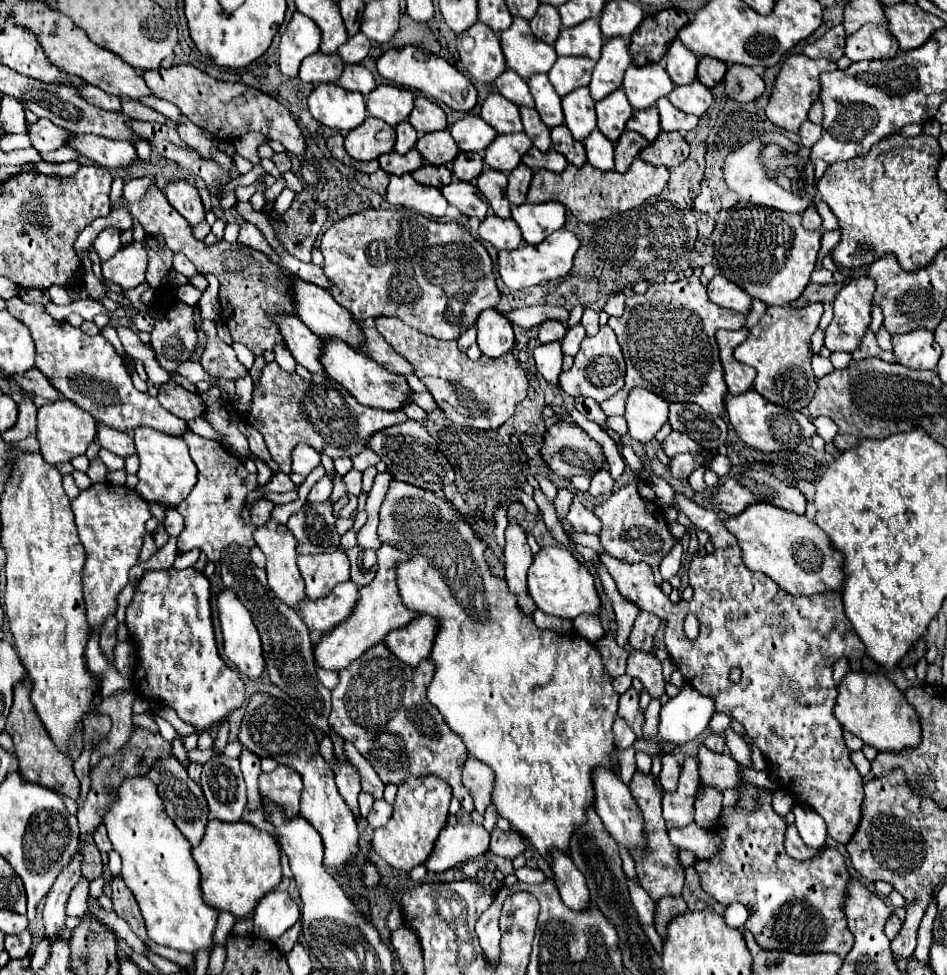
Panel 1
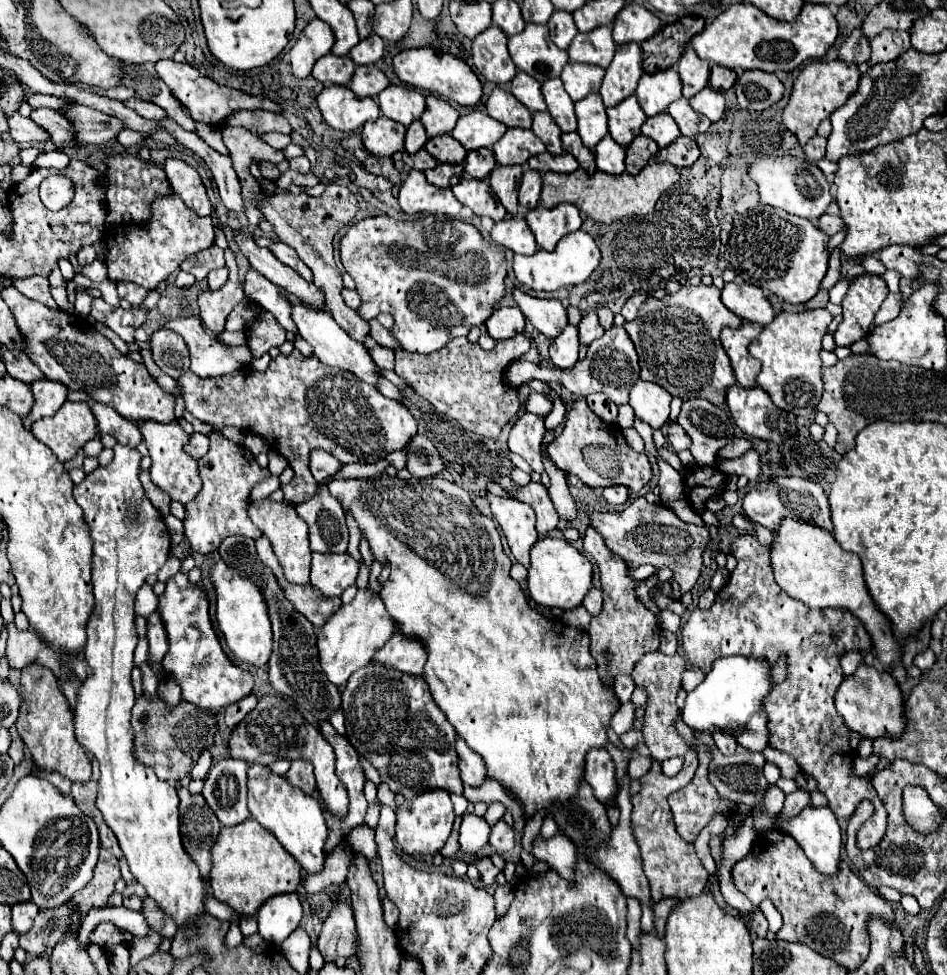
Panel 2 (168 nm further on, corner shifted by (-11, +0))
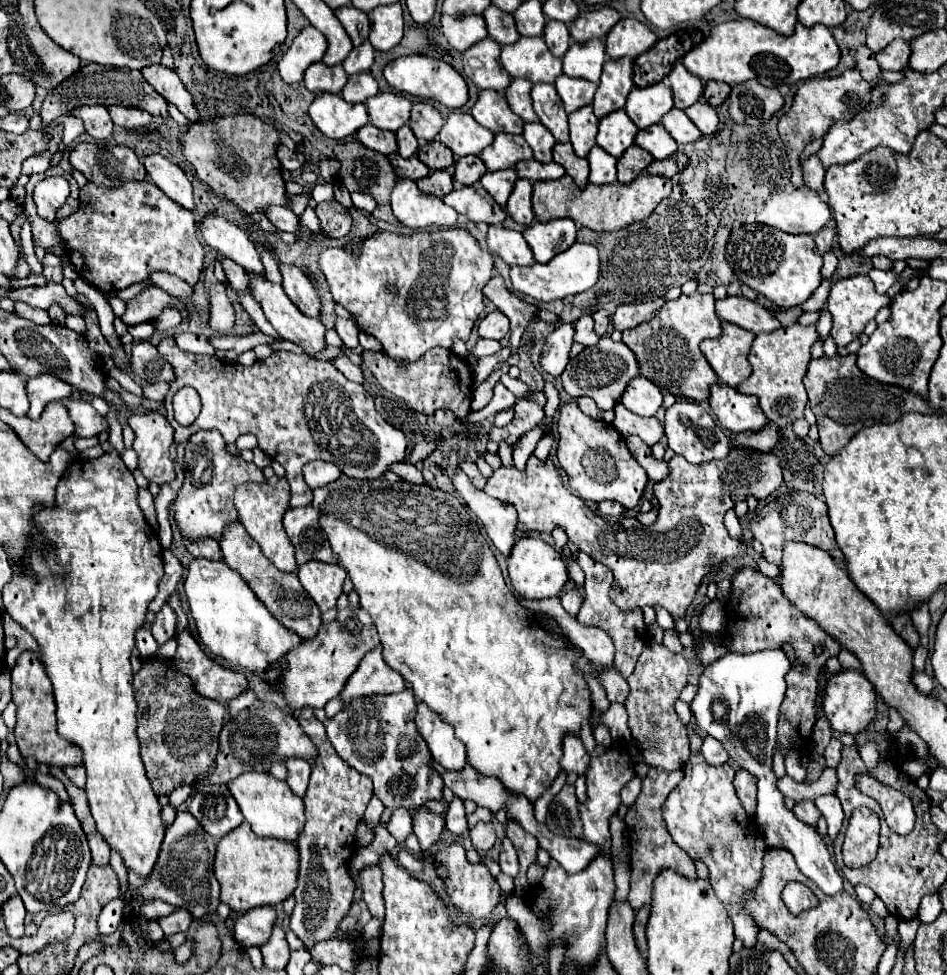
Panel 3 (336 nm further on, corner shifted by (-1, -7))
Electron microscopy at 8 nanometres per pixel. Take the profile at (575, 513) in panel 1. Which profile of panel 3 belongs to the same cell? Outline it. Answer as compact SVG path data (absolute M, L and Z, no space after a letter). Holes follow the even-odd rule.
M580 552L576 562L582 566L584 574L586 574L586 582L584 582L584 588L586 588L586 600L576 616L576 620L580 624L586 624L586 626L598 626L602 628L604 632L608 632L614 640L614 646L616 646L616 658L614 658L614 666L620 670L622 676L630 676L634 672L634 666L636 666L636 660L640 656L640 652L644 650L646 646L646 628L644 628L644 620L642 620L642 610L632 610L632 612L624 612L620 610L618 606L612 604L610 596L608 596L608 590L614 582L614 574L610 568L606 568L604 564L592 560L588 554Z

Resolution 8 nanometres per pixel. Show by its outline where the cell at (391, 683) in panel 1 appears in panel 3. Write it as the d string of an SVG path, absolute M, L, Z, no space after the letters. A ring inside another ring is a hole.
M412 690L390 696L368 696L356 698L346 710L334 718L326 718L324 726L338 756L348 762L360 774L366 774L374 782L374 794L386 808L408 808L418 810L428 800L442 800L442 780L428 766L432 758L424 738L414 724L416 700ZM350 714L354 716L350 720Z

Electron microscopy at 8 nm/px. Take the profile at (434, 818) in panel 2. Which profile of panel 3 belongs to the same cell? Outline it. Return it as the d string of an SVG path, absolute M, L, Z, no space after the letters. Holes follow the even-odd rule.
M424 808L414 812L414 834L418 836L422 850L428 850L440 838L442 830L444 830L444 818L440 814L434 814Z

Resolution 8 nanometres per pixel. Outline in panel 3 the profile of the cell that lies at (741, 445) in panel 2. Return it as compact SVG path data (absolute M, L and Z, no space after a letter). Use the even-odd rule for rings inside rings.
M768 422L762 430L758 432L742 432L738 434L738 438L734 440L734 446L740 448L752 448L752 450L762 450L762 452L770 452L774 448L774 444L780 438L780 428L774 422Z

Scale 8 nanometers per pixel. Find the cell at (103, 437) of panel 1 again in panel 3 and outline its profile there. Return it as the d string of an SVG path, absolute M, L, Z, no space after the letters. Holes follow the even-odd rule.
M62 398L62 404L66 406L76 430L74 434L78 438L90 438L90 436L98 436L102 430L108 428L106 420L94 410L94 406L90 402L84 400L74 400L74 398Z

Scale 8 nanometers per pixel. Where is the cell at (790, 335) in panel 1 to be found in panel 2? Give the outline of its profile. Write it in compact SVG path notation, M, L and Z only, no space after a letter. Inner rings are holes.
M814 309L804 313L782 311L772 323L764 325L756 341L750 343L748 351L752 357L762 361L762 371L756 377L758 385L772 397L772 401L794 415L810 415L822 399L822 337L832 321L828 309Z

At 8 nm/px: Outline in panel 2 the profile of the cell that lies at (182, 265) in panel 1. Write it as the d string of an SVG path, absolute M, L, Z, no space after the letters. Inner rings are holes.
M224 267L224 269L212 269L208 273L208 287L210 289L220 289L226 283L226 279L228 279L226 275L228 275L228 267Z

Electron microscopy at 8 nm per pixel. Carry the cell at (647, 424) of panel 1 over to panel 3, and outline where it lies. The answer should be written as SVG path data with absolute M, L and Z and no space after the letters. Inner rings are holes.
M636 376L634 380L628 382L620 402L634 414L640 414L640 416L654 416L656 410L662 406L662 392L660 388L644 378L644 376Z

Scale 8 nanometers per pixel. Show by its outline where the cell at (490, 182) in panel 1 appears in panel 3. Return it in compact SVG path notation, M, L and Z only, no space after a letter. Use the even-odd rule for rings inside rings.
M498 170L498 172L486 172L482 176L482 186L494 196L494 200L504 208L506 206L506 200L514 188L514 182L516 182L516 170Z

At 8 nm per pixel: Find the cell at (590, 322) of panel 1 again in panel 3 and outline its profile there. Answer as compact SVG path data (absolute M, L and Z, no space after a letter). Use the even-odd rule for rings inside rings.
M596 310L596 312L592 314L592 318L594 318L594 322L596 322L596 332L598 332L600 336L604 336L604 332L606 332L606 328L608 328L608 324L610 324L608 312L606 312L606 310Z

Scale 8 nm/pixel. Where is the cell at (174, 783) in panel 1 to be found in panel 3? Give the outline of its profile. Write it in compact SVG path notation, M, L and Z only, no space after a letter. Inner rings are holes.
M178 812L174 824L166 830L164 842L160 846L160 860L152 868L152 874L148 878L136 878L136 874L128 874L128 886L134 890L134 894L140 900L164 900L172 906L186 908L196 920L216 912L220 904L220 884L214 876L214 838L206 834L192 818L190 812Z

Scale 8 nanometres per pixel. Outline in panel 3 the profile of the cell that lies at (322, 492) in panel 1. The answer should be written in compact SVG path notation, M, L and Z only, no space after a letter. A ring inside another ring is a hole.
M340 478L336 482L328 484L328 486L316 488L312 494L314 494L314 498L312 498L310 506L314 506L316 510L322 512L320 524L328 534L332 552L338 558L338 564L348 572L348 576L354 584L354 590L360 598L362 610L368 612L376 622L376 630L378 630L380 642L384 646L386 664L390 668L394 668L408 682L408 686L412 688L412 692L418 700L426 702L446 722L452 722L452 726L456 728L456 736L468 748L468 764L470 766L474 766L482 774L500 778L500 782L508 790L524 794L528 800L538 800L542 796L542 792L552 786L554 778L562 770L560 764L558 764L560 758L562 758L562 736L566 732L578 734L582 720L592 716L588 684L584 682L584 678L580 678L576 674L576 668L574 668L574 660L580 658L582 652L572 642L568 642L566 638L564 638L564 642L562 640L552 640L536 624L536 618L532 620L532 614L528 614L528 610L522 608L518 598L504 584L500 566L498 566L498 562L496 562L496 558L490 550L488 538L480 532L478 524L470 518L468 510L460 504L460 500L454 494L442 492L438 488L432 488L432 486L412 486L412 484L406 484L406 482L390 484L384 478L378 478L378 480L356 480L356 478L352 478L352 484L348 484L348 486Z

